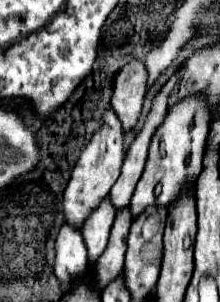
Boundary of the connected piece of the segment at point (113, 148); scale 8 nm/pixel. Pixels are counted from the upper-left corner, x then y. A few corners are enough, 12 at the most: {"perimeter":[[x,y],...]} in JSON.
{"perimeter":[[110,108],[82,150],[62,200],[80,230],[108,198],[124,158]]}

